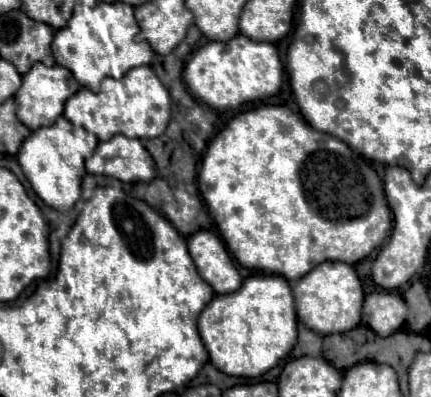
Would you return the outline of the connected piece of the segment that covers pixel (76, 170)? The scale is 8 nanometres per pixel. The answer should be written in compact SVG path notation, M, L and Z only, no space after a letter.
M59 116L53 126L39 128L31 132L17 154L17 160L23 168L23 174L31 182L37 196L55 210L69 210L79 198L81 192L81 178L85 174L85 158L93 154L93 148L97 146L97 136L87 132L81 126L73 126L69 120Z

